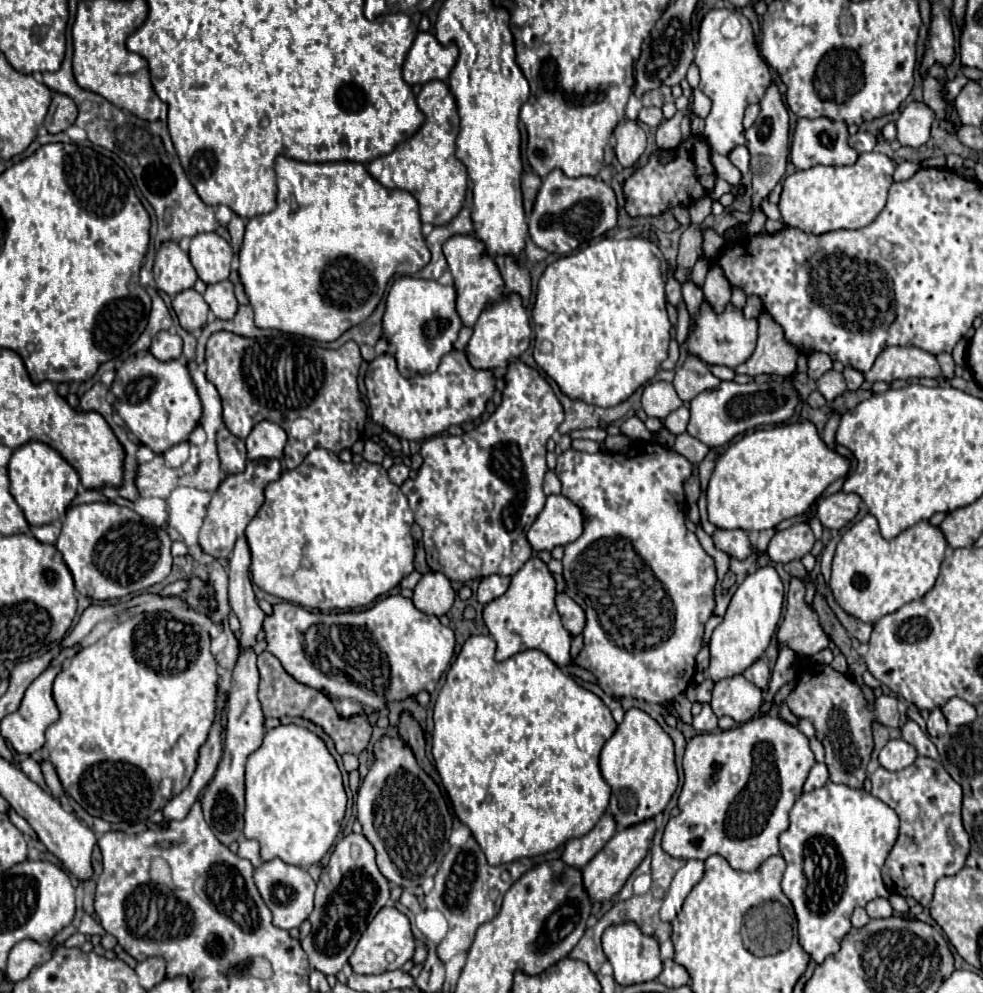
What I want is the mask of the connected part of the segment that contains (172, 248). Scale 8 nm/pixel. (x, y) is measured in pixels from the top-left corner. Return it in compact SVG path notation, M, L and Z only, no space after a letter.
M173 241L163 243L157 251L155 265L153 265L155 285L169 297L175 297L177 293L191 289L197 281L197 273L187 257L187 253L181 251L181 247Z

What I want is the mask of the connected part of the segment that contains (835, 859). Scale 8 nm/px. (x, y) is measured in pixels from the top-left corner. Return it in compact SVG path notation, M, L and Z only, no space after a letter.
M827 781L821 789L803 793L789 811L789 827L779 835L781 855L787 863L783 875L783 893L793 903L799 945L815 961L823 963L829 955L837 953L843 937L851 929L851 913L855 907L865 907L877 897L889 897L885 891L881 867L891 853L899 833L897 813L883 801L869 795L865 789L851 789L847 785L835 785Z

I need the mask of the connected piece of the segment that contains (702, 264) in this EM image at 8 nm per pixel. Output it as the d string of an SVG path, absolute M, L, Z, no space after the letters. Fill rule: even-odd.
M704 255L699 257L696 264L694 265L691 273L692 281L702 287L709 270L709 260Z

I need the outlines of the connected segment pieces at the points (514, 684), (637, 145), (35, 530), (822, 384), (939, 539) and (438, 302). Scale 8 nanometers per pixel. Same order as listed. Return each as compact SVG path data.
M475 635L465 641L463 651L457 655L455 663L447 671L447 681L445 681L443 689L439 691L439 697L435 703L435 713L433 713L435 727L432 731L431 753L435 757L435 767L441 775L443 787L447 789L447 793L453 801L455 815L459 817L459 821L463 825L469 827L471 835L483 849L489 865L503 865L503 863L511 863L511 861L517 861L523 857L545 855L557 847L565 845L569 839L583 837L585 833L589 833L589 829L593 829L593 825L605 813L611 797L611 788L605 783L605 779L601 777L601 771L599 771L599 753L601 753L605 741L615 733L617 723L613 721L609 707L597 695L579 687L573 681L573 677L565 675L543 651L537 651L537 649L521 651L503 663L497 663L493 659L493 655L495 655L495 641L489 635Z
M625 119L613 131L615 135L615 155L623 167L635 165L635 161L645 151L645 131L637 119Z
M61 521L43 525L43 527L31 527L31 535L35 539L39 539L41 543L49 543L49 545L53 545L57 541L59 533L61 533Z
M827 371L823 377L817 379L817 389L819 393L831 403L835 397L843 395L847 391L847 385L845 385L845 377L837 371Z
M865 515L837 543L829 587L845 613L861 623L873 625L903 605L921 599L935 585L945 549L947 543L943 533L927 521L919 521L895 539L887 541L879 533L877 519L873 515Z
M403 275L389 289L383 313L383 339L389 343L397 361L397 369L405 379L433 373L443 355L453 349L453 341L461 329L461 319L455 311L455 289L443 287L437 281Z

